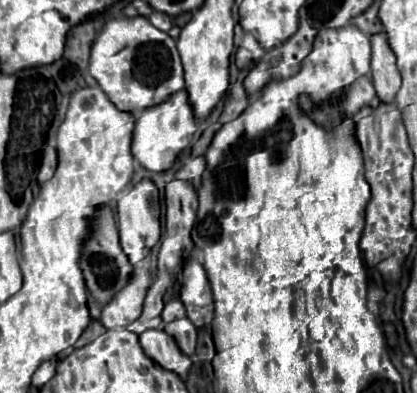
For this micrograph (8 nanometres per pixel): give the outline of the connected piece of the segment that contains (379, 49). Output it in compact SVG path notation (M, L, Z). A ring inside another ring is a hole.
M373 34L371 44L373 44L373 60L371 60L373 86L379 100L385 104L391 104L401 86L401 76L395 66L395 56L387 46L385 34Z

